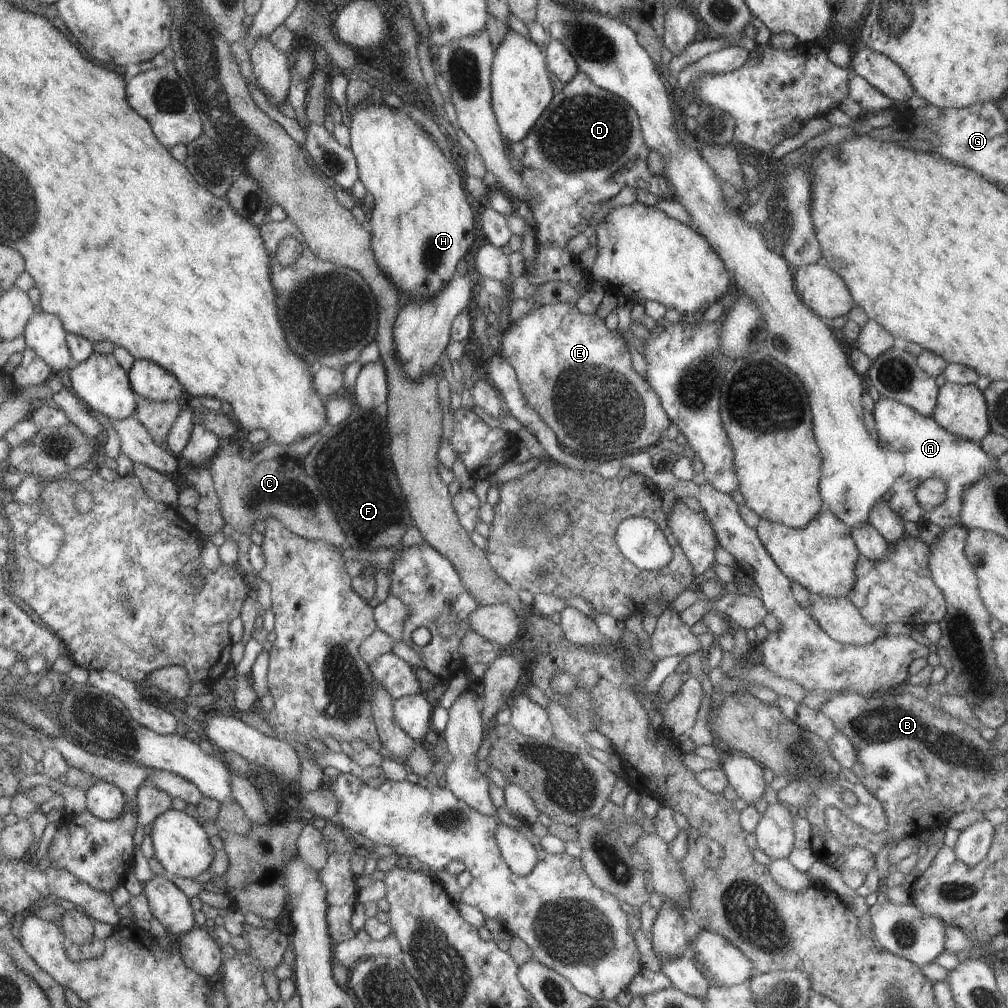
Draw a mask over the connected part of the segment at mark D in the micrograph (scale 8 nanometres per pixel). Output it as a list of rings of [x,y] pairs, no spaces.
[[[582,72],[568,80],[561,92],[552,96],[551,102],[543,109],[535,123],[520,140],[524,148],[521,156],[522,181],[531,192],[523,202],[522,212],[531,222],[535,240],[534,267],[529,273],[523,272],[531,286],[538,287],[547,281],[563,281],[572,286],[579,296],[588,291],[590,271],[584,271],[577,257],[567,251],[567,241],[582,233],[590,224],[591,215],[603,203],[613,198],[623,187],[643,188],[659,200],[673,200],[674,192],[668,180],[661,175],[651,174],[647,169],[648,146],[644,143],[636,112],[621,97],[595,86]]]

